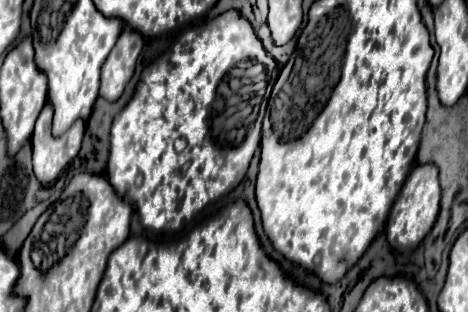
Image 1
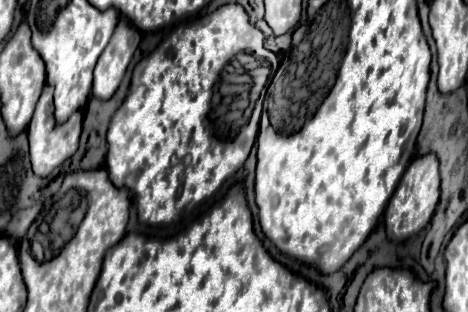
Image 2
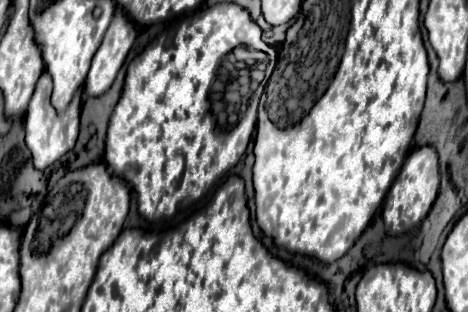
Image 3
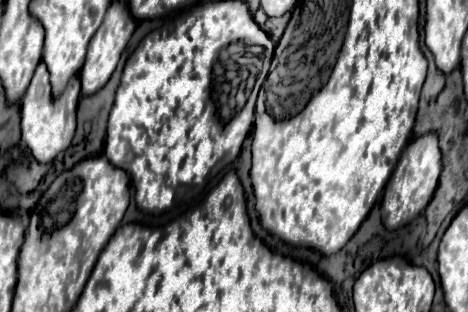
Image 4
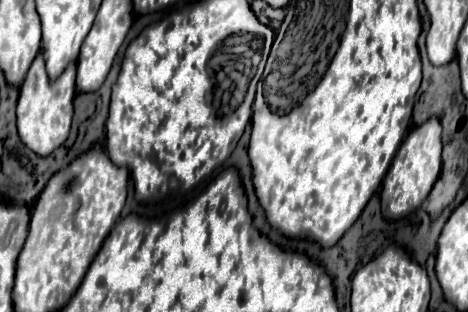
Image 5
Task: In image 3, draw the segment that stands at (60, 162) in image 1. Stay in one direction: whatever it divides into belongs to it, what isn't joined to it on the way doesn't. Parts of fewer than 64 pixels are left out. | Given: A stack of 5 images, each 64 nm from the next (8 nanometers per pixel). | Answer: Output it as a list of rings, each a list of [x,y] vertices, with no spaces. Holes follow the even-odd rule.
[[[44,70],[40,74],[40,80],[36,82],[32,100],[28,104],[28,110],[24,114],[24,130],[26,130],[26,146],[32,152],[32,160],[34,166],[38,170],[48,168],[50,164],[54,164],[62,154],[66,154],[68,150],[74,148],[74,142],[78,138],[78,118],[80,118],[80,96],[82,92],[76,92],[76,96],[72,98],[72,104],[68,104],[68,108],[64,112],[56,112],[50,104],[50,94],[52,94],[52,78],[48,76],[48,72]]]

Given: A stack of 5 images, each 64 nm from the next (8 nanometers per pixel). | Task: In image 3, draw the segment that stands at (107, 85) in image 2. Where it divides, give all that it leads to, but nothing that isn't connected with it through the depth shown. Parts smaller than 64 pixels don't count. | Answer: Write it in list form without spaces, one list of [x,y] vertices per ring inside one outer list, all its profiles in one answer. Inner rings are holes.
[[[116,10],[112,16],[112,24],[104,34],[104,40],[100,42],[96,56],[92,58],[92,64],[84,82],[86,96],[100,96],[110,88],[120,66],[124,64],[128,50],[136,40],[136,34],[138,32],[132,20],[128,16],[124,18],[124,14]]]

